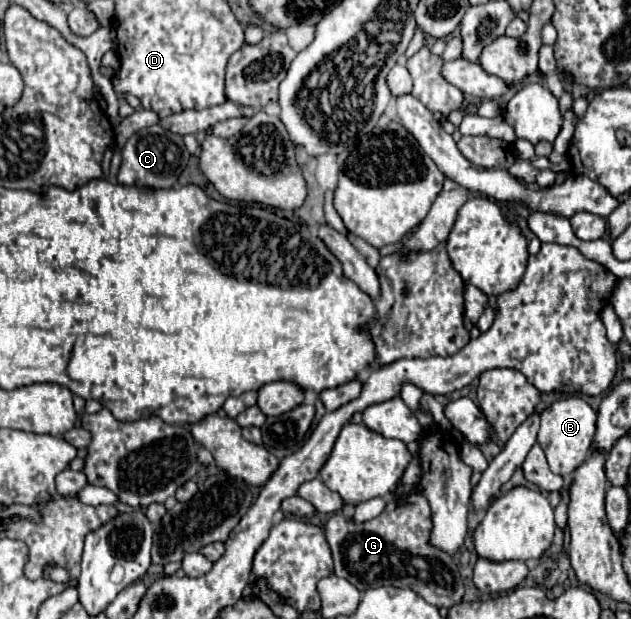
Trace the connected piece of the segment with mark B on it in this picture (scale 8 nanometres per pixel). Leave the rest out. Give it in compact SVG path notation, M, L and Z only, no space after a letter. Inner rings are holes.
M578 396L562 398L552 402L540 416L540 430L538 430L538 444L542 446L550 470L560 476L570 476L586 458L594 440L596 432L596 418L598 414Z

